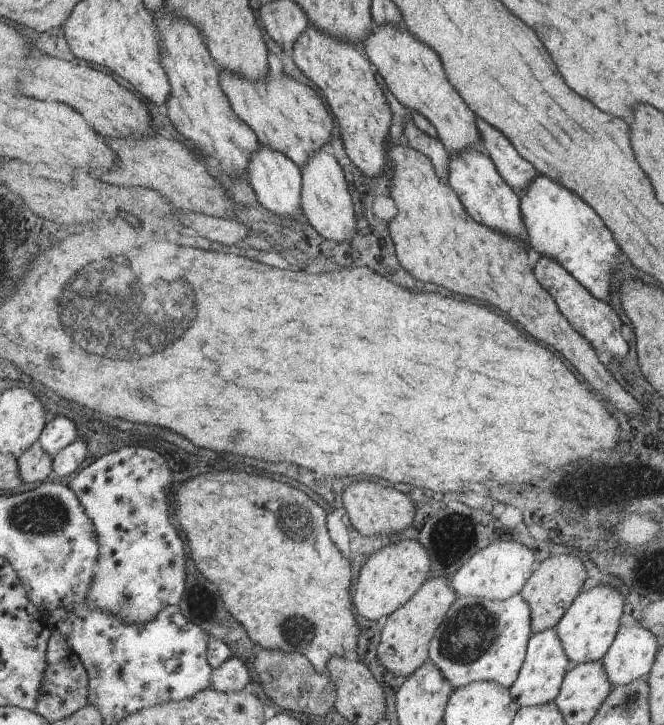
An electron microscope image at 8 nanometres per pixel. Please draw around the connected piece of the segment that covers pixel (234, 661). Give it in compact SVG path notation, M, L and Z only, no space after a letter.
M231 657L213 671L213 689L219 692L239 692L254 687L254 674L241 658Z

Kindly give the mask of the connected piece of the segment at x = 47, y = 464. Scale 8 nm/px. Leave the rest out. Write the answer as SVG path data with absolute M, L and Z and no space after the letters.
M37 441L29 450L18 457L18 467L22 482L45 482L54 471L54 460Z

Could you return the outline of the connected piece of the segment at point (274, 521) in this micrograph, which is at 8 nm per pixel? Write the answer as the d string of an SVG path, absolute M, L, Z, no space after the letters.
M229 470L229 472L211 472L211 474L199 474L199 476L197 476L197 478L191 478L191 480L189 480L189 482L187 482L187 481L186 481L186 482L183 482L183 483L182 483L182 484L179 484L179 485L177 485L177 486L176 486L176 487L175 487L175 494L173 494L173 500L175 500L175 502L173 502L173 504L177 504L177 506L175 506L175 510L177 510L177 514L175 514L175 515L176 515L176 516L177 516L177 519L178 519L178 520L179 520L179 522L181 522L181 528L182 528L182 532L185 532L185 535L186 535L186 538L187 538L187 539L188 539L188 540L189 540L189 543L190 543L190 546L191 546L191 555L192 555L192 560L193 560L193 561L194 561L194 564L195 564L195 566L196 566L196 568L197 568L197 569L198 569L198 571L199 571L199 572L201 572L201 574L203 574L203 576L205 576L205 578L207 578L207 580L211 580L211 582L215 582L215 584L217 584L217 586L216 586L216 587L217 587L217 588L219 588L219 592L221 592L221 598L223 598L223 600L222 600L222 602L223 602L223 605L224 605L224 606L225 606L225 607L226 607L226 610L227 610L227 611L228 611L228 612L229 612L229 613L230 613L230 614L231 614L231 615L232 615L232 616L235 616L235 618L237 618L237 620L239 620L239 622L241 622L241 624L243 624L243 627L244 627L244 628L245 628L245 630L246 630L246 632L247 632L247 634L248 634L248 636L249 636L249 641L250 641L250 642L253 642L253 643L258 643L258 644L259 644L259 645L261 645L261 647L263 647L263 648L265 648L265 649L271 649L271 650L282 650L282 651L285 651L285 652L288 652L288 653L293 653L293 654L302 654L302 655L303 655L303 656L306 656L306 657L307 657L307 658L308 658L308 659L309 659L309 660L310 660L310 661L311 661L311 662L312 662L312 664L313 664L313 666L314 666L314 667L315 667L315 668L316 668L316 671L317 671L317 672L318 672L318 673L328 673L328 670L329 670L329 662L331 662L331 660L333 660L333 659L334 659L334 658L337 658L337 657L345 657L345 656L346 656L346 655L347 655L347 652L356 652L356 650L357 650L357 642L359 642L359 638L358 638L358 636L359 636L359 632L360 632L360 630L361 630L361 629L360 629L360 628L359 628L359 624L357 624L357 614L358 614L358 615L360 615L360 616L361 616L361 614L359 614L359 612L357 612L357 608L355 608L355 600L353 600L353 597L352 597L352 598L351 598L351 592L349 592L349 590L351 590L351 578L353 578L353 571L354 571L354 570L355 570L355 569L354 569L354 568L353 568L353 567L352 567L352 566L351 566L351 559L352 559L352 558L345 558L345 552L341 552L341 550L339 550L339 548L337 548L337 546L335 546L335 544L333 544L333 536L329 536L329 530L327 530L327 514L328 514L328 512L325 512L325 508L319 508L319 504L317 504L317 502L315 502L315 500L311 500L311 498L309 498L309 496L307 496L307 494L305 494L305 492L301 492L301 490L297 490L297 488L293 488L293 486L289 486L289 484L285 484L285 482L279 482L279 480L273 480L273 478L269 478L269 476L253 476L253 474L247 474L247 472L235 472L235 470Z

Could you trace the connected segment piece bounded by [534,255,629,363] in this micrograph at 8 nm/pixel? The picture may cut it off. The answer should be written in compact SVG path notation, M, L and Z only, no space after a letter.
M547 255L537 256L534 265L537 280L540 280L541 286L557 300L563 316L571 322L573 328L585 336L596 350L607 350L615 359L625 363L625 356L629 354L629 344L621 334L621 325L624 322L613 310L611 304L599 300L592 292L589 292L589 289L585 288L585 285L581 284L581 281L555 258Z

